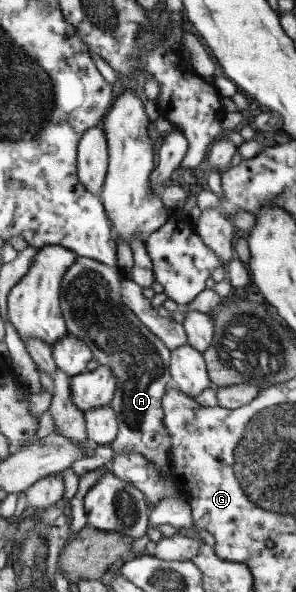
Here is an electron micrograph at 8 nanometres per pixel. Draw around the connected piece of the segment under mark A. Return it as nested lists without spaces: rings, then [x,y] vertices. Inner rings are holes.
[[[79,257],[69,268],[61,286],[61,309],[69,333],[83,339],[91,347],[93,356],[101,365],[107,365],[117,375],[119,388],[113,397],[112,407],[119,419],[119,433],[111,442],[112,458],[102,467],[85,472],[80,478],[80,488],[72,502],[73,521],[69,526],[71,539],[88,524],[84,504],[87,491],[112,470],[114,455],[137,451],[159,466],[162,472],[172,472],[172,438],[164,423],[163,396],[173,383],[171,374],[172,349],[153,334],[138,316],[123,302],[123,279],[116,266],[107,265],[92,258]]]

